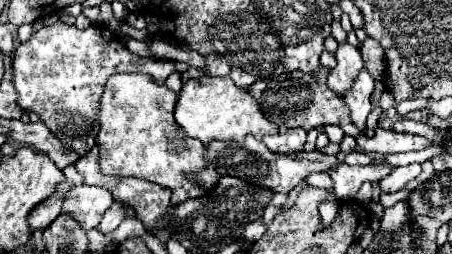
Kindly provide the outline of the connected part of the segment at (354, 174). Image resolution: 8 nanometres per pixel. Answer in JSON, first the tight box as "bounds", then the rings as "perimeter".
{"bounds":[327,163,391,201],"perimeter":[[[339,163],[339,167],[333,167],[329,169],[327,173],[331,175],[333,179],[333,189],[339,191],[339,197],[345,201],[349,199],[355,199],[359,187],[363,181],[377,181],[377,179],[383,179],[391,169],[385,167],[385,165],[379,165],[379,167],[351,167],[347,163]]]}

